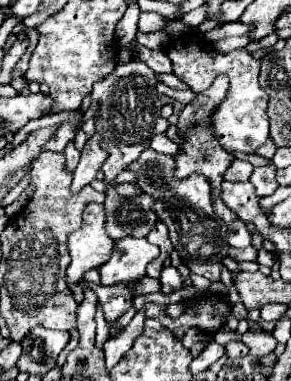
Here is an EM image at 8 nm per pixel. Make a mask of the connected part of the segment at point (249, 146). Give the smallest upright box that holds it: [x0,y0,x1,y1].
[166,32,268,154]

